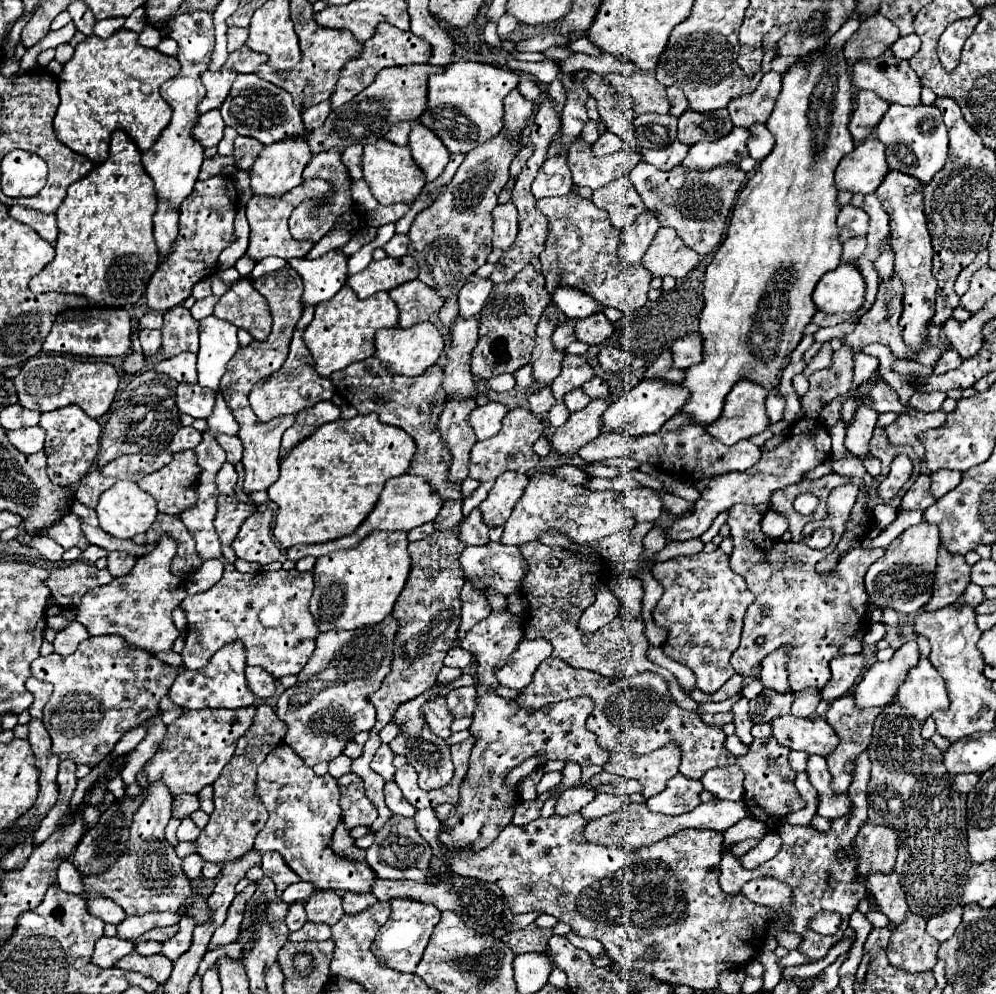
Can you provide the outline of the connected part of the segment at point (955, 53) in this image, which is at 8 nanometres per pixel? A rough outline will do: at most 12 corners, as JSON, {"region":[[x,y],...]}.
{"region":[[978,15],[957,20],[941,34],[937,52],[945,70],[959,64]]}

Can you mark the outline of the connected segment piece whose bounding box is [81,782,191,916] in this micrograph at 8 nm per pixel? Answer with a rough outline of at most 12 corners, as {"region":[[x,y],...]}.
{"region":[[161,782],[133,816],[125,852],[81,876],[85,896],[127,916],[179,912],[191,880],[165,840]]}

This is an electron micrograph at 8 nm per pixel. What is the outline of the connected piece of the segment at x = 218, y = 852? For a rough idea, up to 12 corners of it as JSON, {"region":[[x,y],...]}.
{"region":[[275,710],[257,714],[223,776],[197,838],[213,864],[237,862],[267,822],[255,770],[287,732]]}

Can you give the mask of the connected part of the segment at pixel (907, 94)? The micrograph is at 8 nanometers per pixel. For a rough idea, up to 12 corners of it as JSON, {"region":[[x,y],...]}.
{"region":[[893,54],[851,66],[853,84],[887,102],[919,104],[921,82]]}

